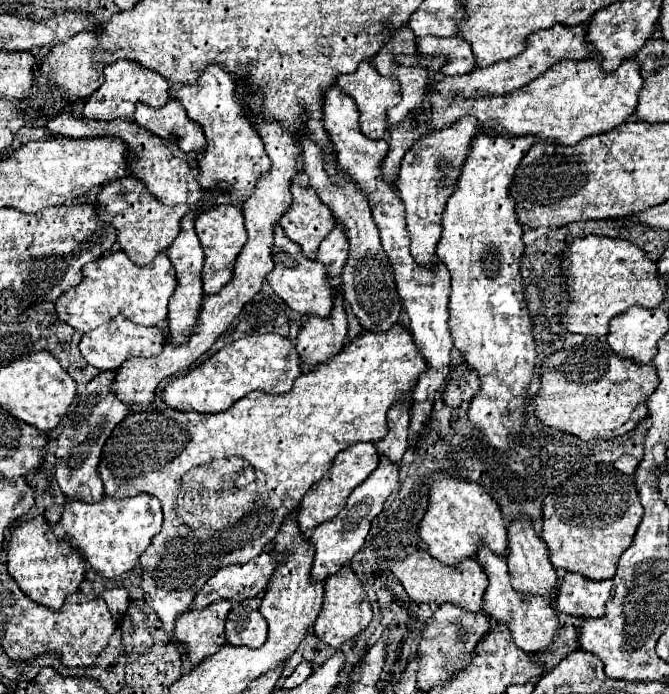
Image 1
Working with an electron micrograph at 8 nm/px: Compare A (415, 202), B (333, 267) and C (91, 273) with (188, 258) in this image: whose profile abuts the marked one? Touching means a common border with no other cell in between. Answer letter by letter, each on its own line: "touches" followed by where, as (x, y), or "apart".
A: apart
B: apart
C: touches (175, 285)

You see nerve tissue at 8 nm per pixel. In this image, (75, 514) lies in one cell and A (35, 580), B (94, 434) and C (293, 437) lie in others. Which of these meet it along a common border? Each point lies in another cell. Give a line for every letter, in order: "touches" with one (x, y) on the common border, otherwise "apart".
A: touches (69, 546)
B: touches (85, 501)
C: touches (138, 494)

